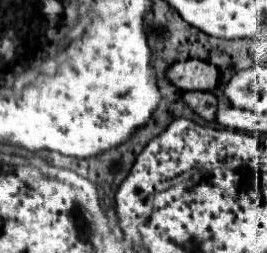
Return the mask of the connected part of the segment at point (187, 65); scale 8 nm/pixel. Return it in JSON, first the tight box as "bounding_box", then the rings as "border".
{"bounding_box":[166,59,218,91],"border":[[[186,59],[170,65],[166,77],[180,91],[212,91],[218,85],[218,69],[198,59]]]}

